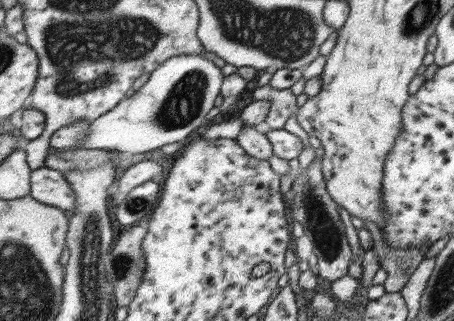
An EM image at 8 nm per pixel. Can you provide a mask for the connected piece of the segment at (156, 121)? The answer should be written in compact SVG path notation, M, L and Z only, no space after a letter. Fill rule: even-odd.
M203 54L172 57L150 73L149 80L134 95L89 124L84 147L136 155L188 140L192 132L209 124L206 114L214 108L224 78L222 69Z

